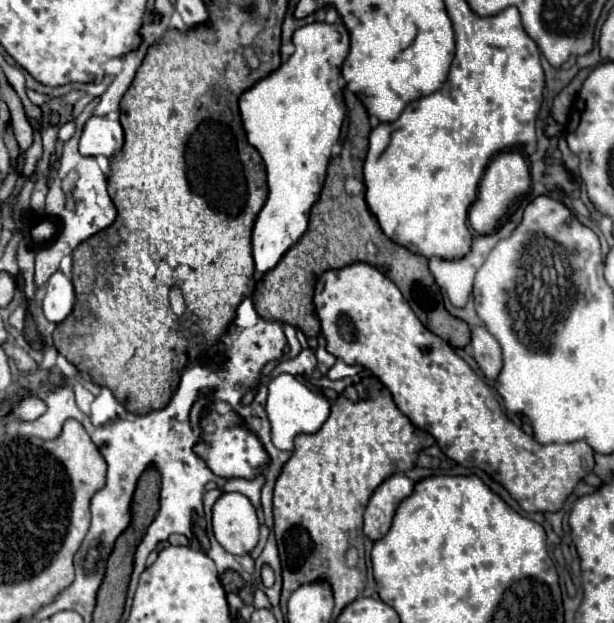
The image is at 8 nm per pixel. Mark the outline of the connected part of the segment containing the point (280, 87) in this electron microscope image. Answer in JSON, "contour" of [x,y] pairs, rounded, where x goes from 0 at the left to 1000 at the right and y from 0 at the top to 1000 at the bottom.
{"contour":[[[515,34],[482,47],[476,56],[476,69],[482,79],[472,88],[472,95],[459,101],[446,117],[420,130],[410,143],[397,146],[391,156],[391,181],[397,178],[394,197],[401,207],[401,220],[404,230],[417,236],[430,255],[433,278],[436,278],[436,303],[440,303],[436,319],[410,371],[410,406],[417,406],[414,429],[420,438],[433,438],[446,432],[456,413],[463,413],[463,406],[495,377],[502,364],[505,332],[518,323],[518,313],[524,307],[537,242],[554,220],[554,204],[564,185],[557,143],[550,140],[554,108],[567,91],[567,79],[570,79],[570,53],[564,40],[557,34],[541,40]]]}

